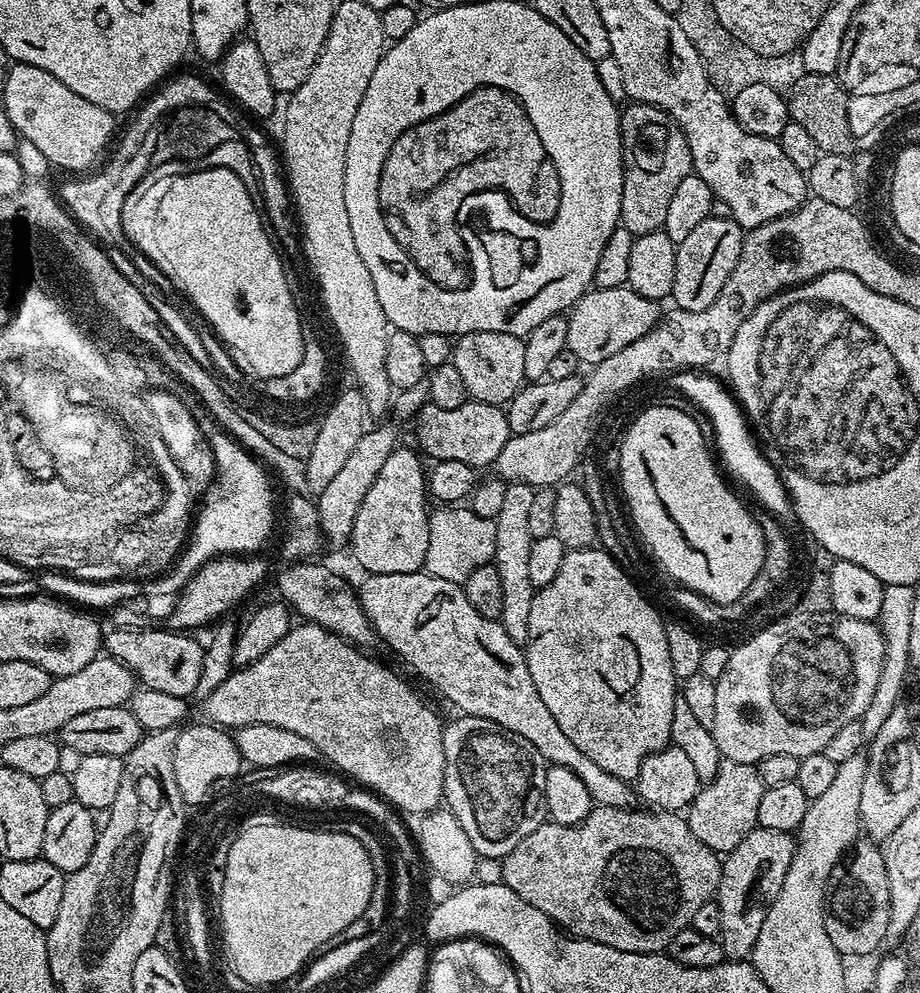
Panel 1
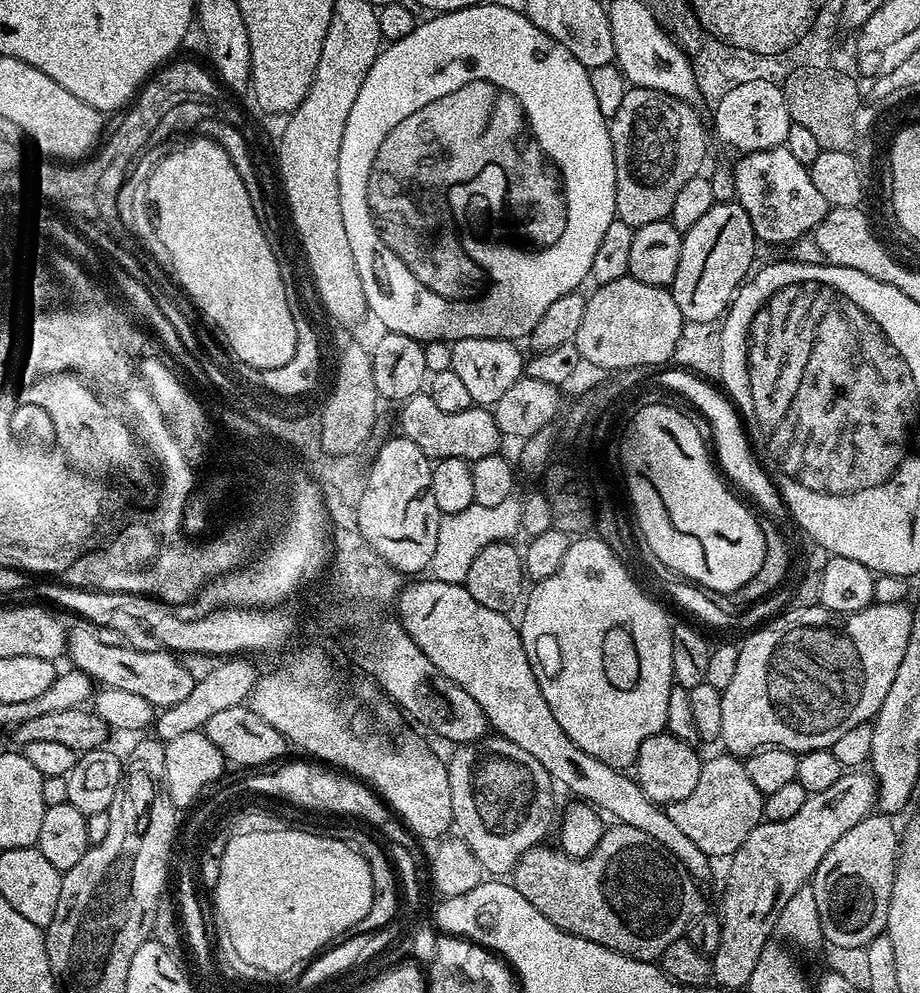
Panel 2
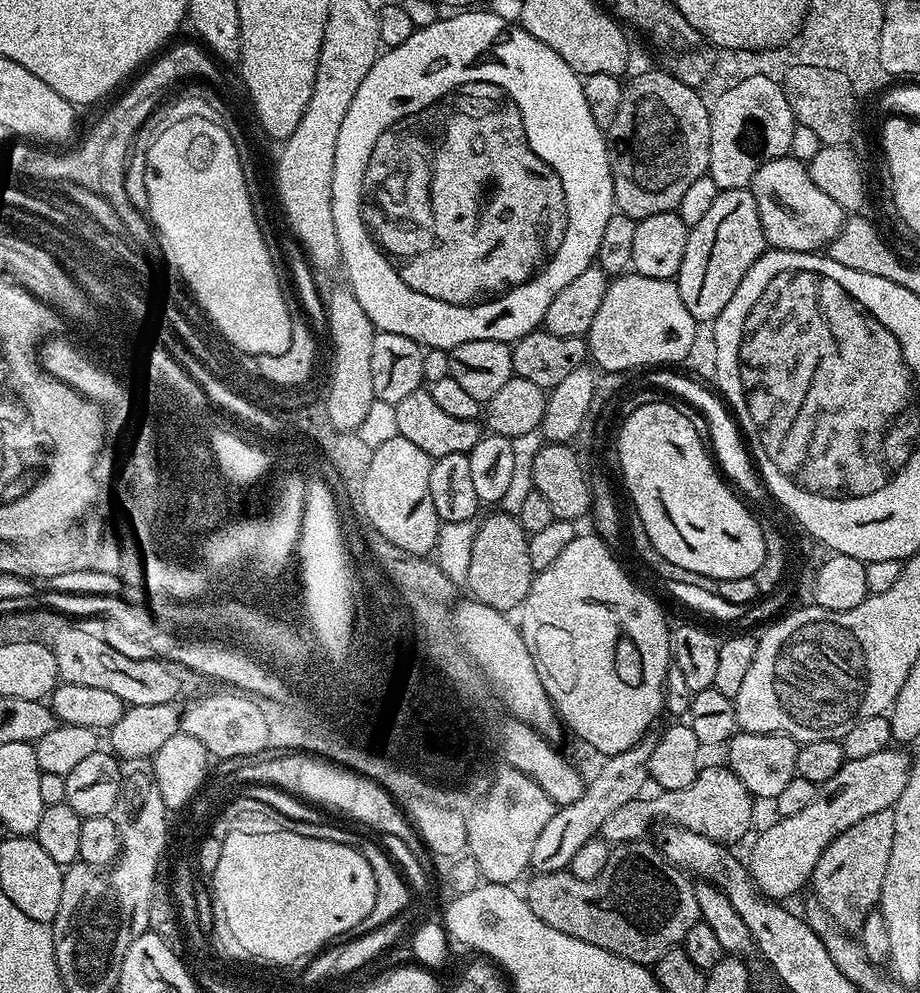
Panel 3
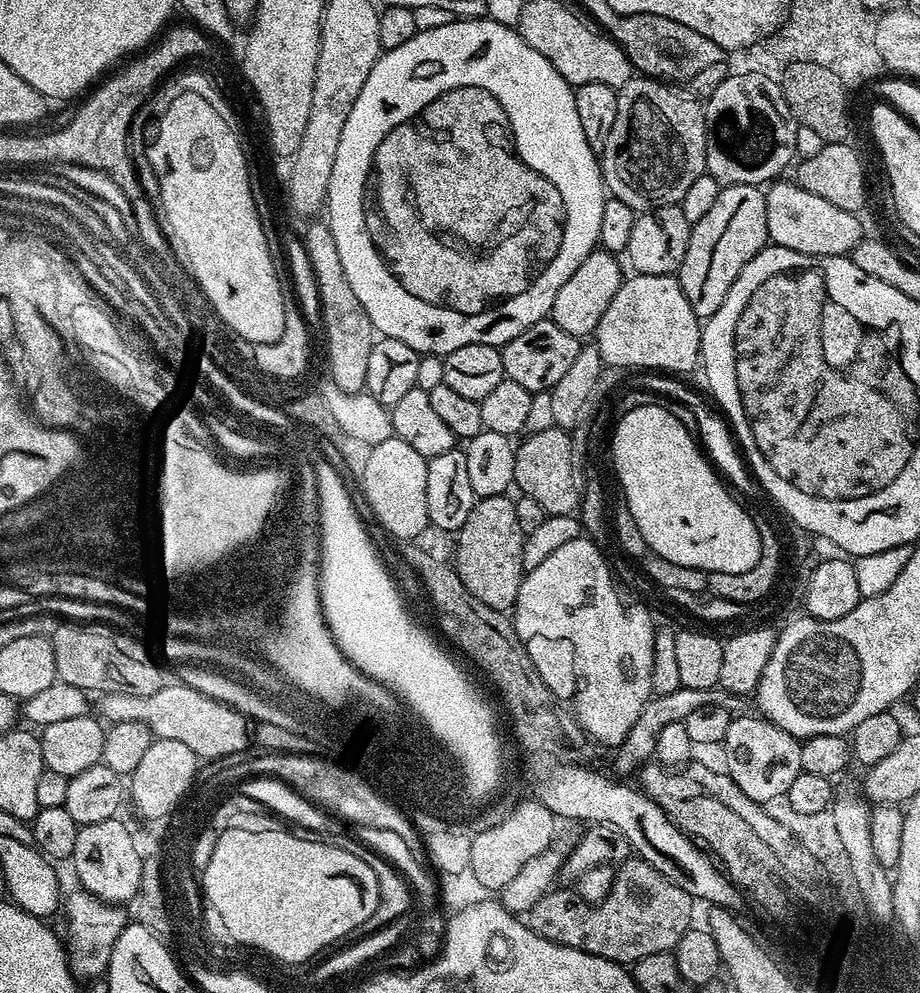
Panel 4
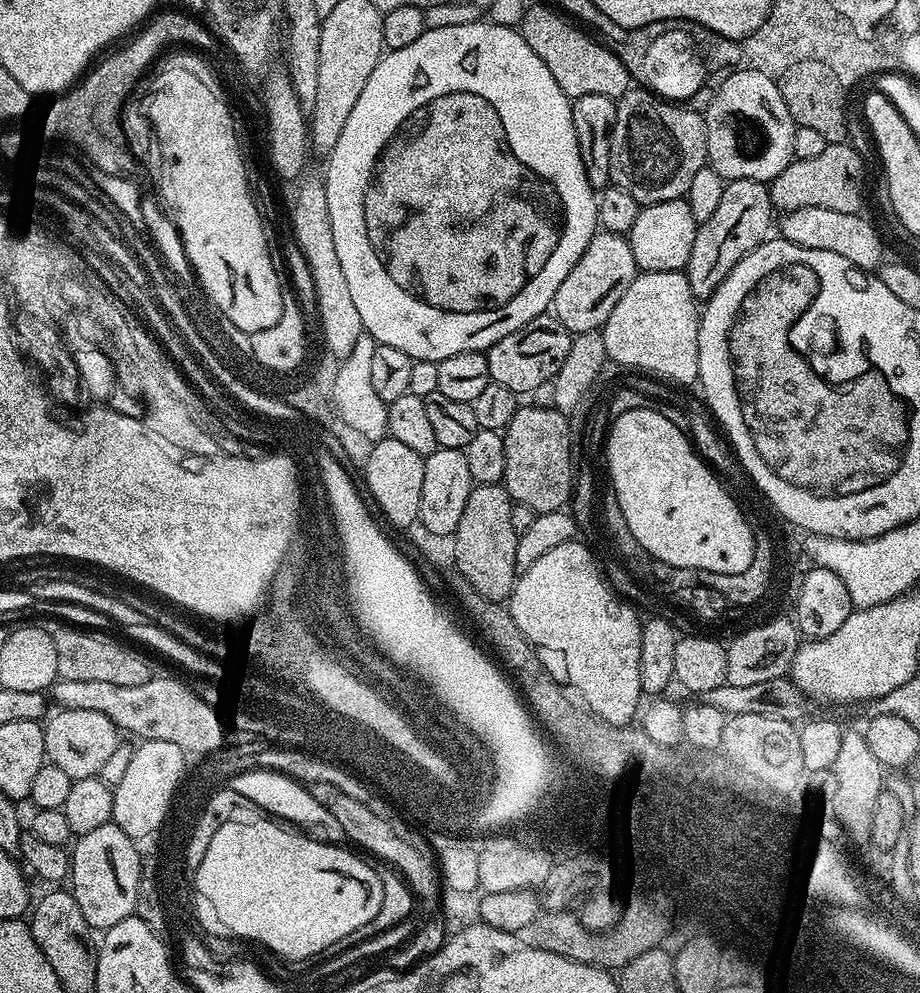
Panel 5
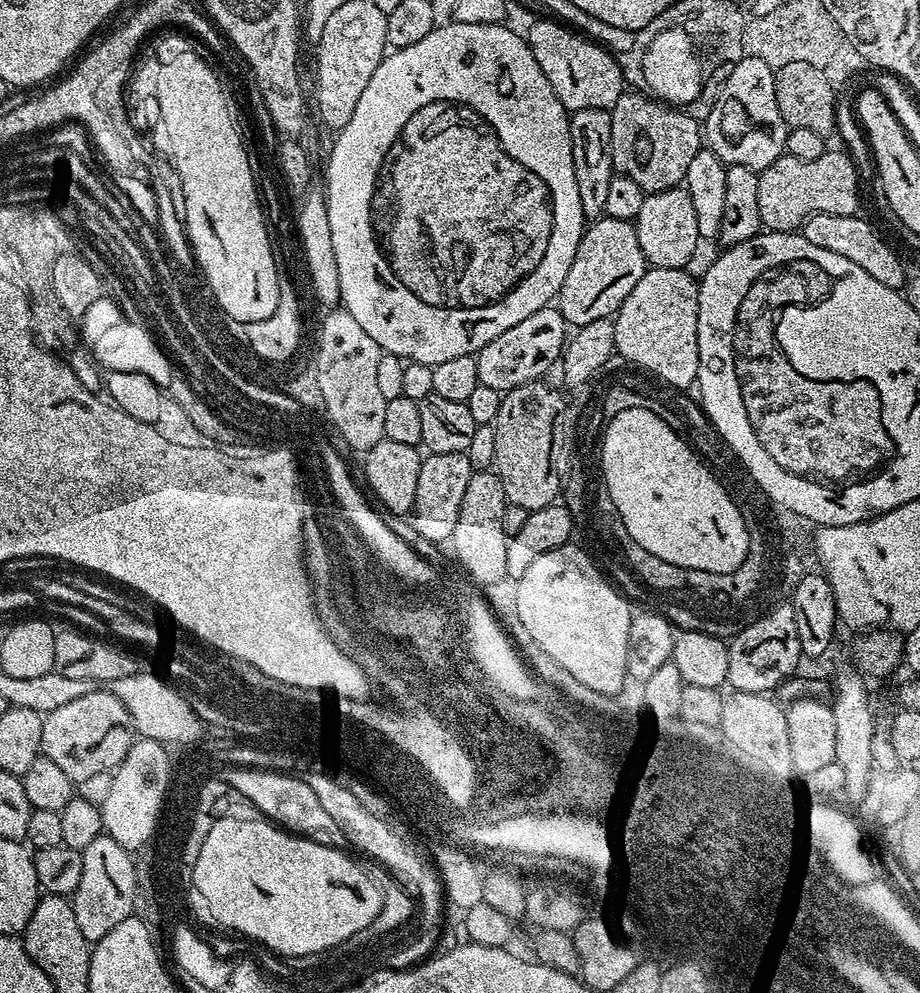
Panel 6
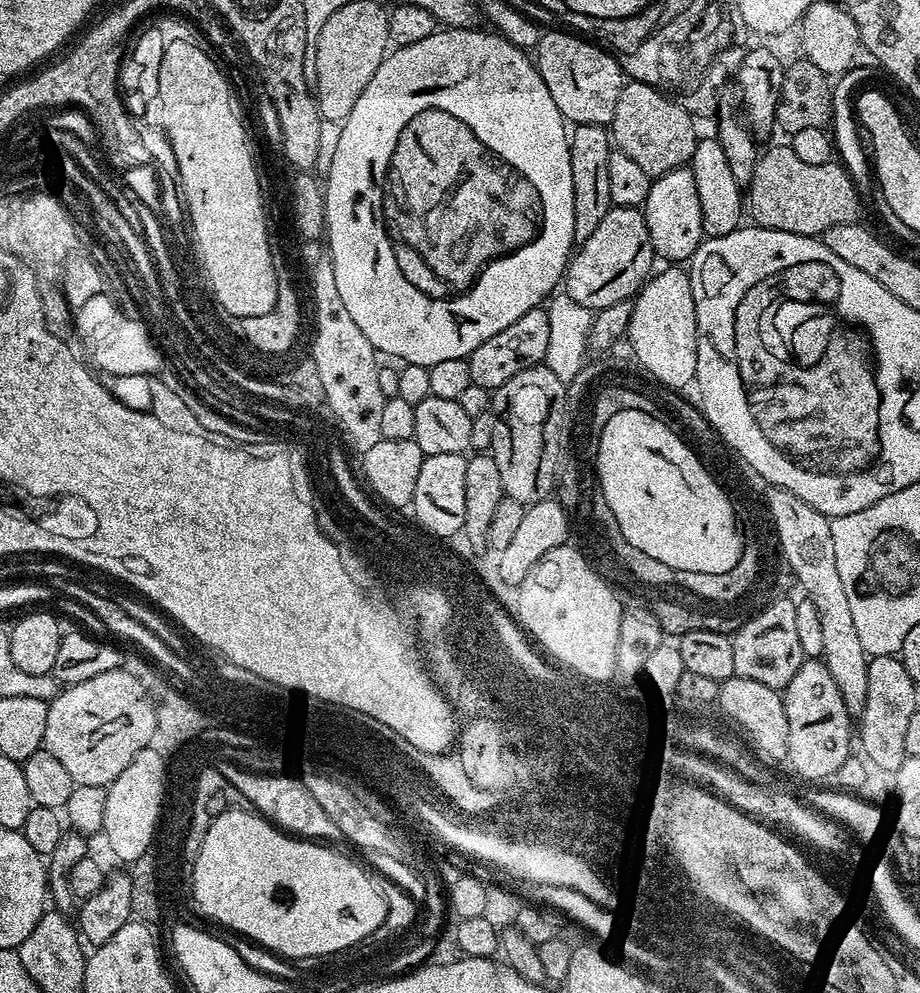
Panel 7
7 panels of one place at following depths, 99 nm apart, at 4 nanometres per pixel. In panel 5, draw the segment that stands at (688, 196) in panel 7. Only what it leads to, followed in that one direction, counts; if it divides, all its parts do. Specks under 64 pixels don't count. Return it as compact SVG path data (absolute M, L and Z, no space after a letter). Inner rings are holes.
M687 199L643 205L634 226L626 234L630 250L634 250L637 269L640 272L684 272L690 250L694 250L697 227Z

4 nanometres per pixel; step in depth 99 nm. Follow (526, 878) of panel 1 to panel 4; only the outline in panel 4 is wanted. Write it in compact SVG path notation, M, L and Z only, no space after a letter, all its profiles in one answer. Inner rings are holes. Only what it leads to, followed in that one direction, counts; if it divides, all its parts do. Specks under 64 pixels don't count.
M625 859L616 868L610 894L606 894L599 904L587 904L575 891L568 889L567 892L557 887L545 893L526 913L528 927L550 942L625 966L631 966L642 958L650 958L650 954L672 952L682 934L693 927L693 897L645 860L631 859Z

